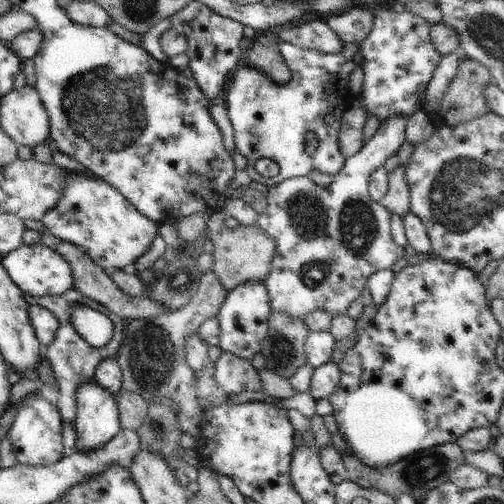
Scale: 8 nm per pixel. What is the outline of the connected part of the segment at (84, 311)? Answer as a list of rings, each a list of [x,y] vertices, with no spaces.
[[[77,304],[74,308],[72,324],[76,332],[93,347],[103,347],[113,337],[114,323],[105,312],[98,312],[83,304]]]

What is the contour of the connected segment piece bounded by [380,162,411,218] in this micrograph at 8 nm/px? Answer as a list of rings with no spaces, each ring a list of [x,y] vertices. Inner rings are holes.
[[[401,164],[389,172],[388,190],[386,196],[380,201],[390,212],[403,216],[410,211],[410,189],[405,175],[405,166]]]

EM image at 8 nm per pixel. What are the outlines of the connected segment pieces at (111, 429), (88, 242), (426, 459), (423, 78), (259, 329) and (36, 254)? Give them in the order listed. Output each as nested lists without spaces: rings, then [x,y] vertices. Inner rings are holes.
[[[95,378],[78,389],[76,406],[75,452],[97,451],[120,432],[117,399],[103,389]]]
[[[70,172],[62,198],[41,218],[44,230],[79,246],[106,271],[129,269],[152,246],[159,224],[144,216],[106,181]]]
[[[454,442],[422,449],[412,453],[408,458],[403,458],[391,465],[380,468],[366,466],[362,464],[358,457],[352,454],[346,454],[342,458],[347,470],[347,478],[352,482],[359,484],[361,487],[378,489],[397,499],[402,493],[412,493],[418,498],[425,492],[444,484],[449,480],[452,472],[465,462],[465,456],[465,450],[458,443]]]
[[[381,9],[373,18],[373,27],[370,34],[362,41],[359,52],[363,58],[364,80],[361,94],[365,112],[378,116],[380,122],[385,121],[392,115],[411,114],[421,105],[420,94],[424,93],[430,82],[438,63],[441,61],[440,53],[430,42],[431,24],[422,17],[408,11],[394,12],[391,9]]]
[[[248,281],[229,291],[218,314],[221,324],[219,345],[223,352],[230,351],[236,356],[252,360],[260,352],[261,342],[268,332],[271,311],[265,281]]]
[[[22,244],[15,251],[4,256],[1,263],[14,284],[23,293],[32,296],[63,295],[73,287],[74,277],[70,263],[59,252],[42,244]]]

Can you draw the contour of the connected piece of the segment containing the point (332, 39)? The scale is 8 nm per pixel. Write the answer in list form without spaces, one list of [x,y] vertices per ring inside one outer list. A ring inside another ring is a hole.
[[[322,18],[306,20],[301,24],[284,28],[280,30],[278,36],[281,41],[290,41],[305,49],[314,49],[323,53],[337,53],[342,46],[337,33]]]

